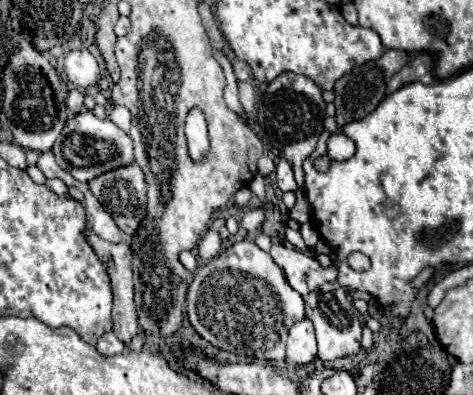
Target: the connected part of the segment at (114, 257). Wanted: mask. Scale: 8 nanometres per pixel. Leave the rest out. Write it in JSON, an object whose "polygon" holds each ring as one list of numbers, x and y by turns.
{"polygon":[[84,229,84,237,92,245,96,257,100,257,100,261,104,261,104,267,108,269,112,297,114,297,114,309,112,309,114,333,124,343,128,343,138,333,138,315,136,315,136,307,134,307,134,289,132,289,132,251,130,251,130,243,118,243,118,245,108,243,108,241,100,239,92,229]]}

